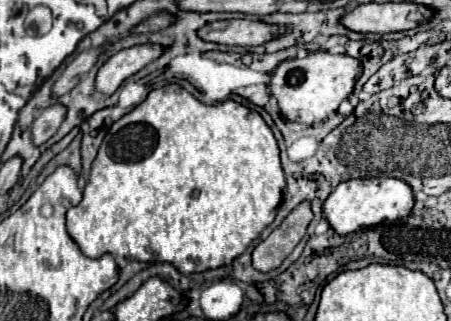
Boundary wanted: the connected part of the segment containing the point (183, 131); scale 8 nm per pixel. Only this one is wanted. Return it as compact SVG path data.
M166 84L110 126L80 204L68 206L66 228L88 258L112 254L140 262L168 262L188 276L238 258L274 220L284 186L276 138L258 112L234 100L202 104L182 86Z

